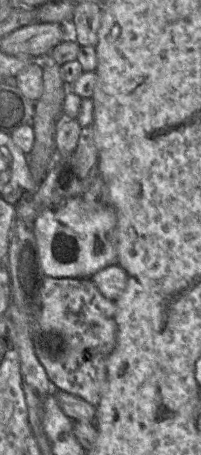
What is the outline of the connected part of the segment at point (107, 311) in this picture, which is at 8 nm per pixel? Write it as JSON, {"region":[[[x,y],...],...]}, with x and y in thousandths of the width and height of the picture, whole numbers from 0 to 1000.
{"region":[[[224,609],[194,727],[159,741],[174,778],[274,851],[483,892],[532,855],[532,796],[577,760],[572,662],[527,655],[448,611]]]}

